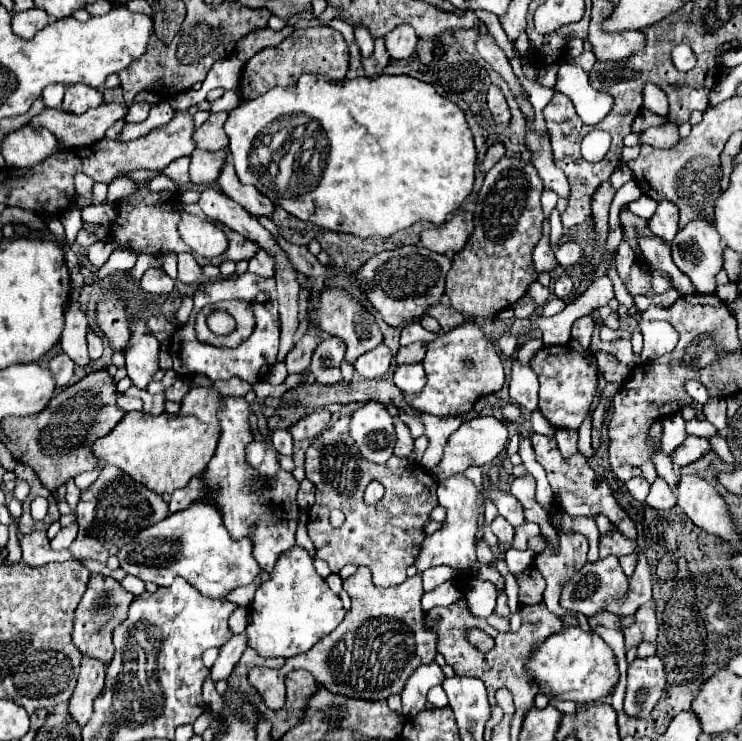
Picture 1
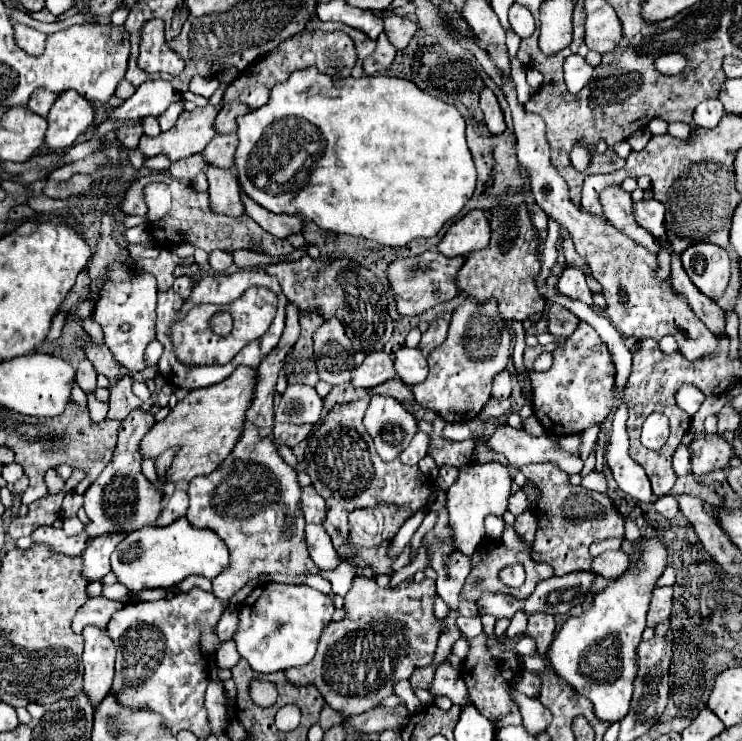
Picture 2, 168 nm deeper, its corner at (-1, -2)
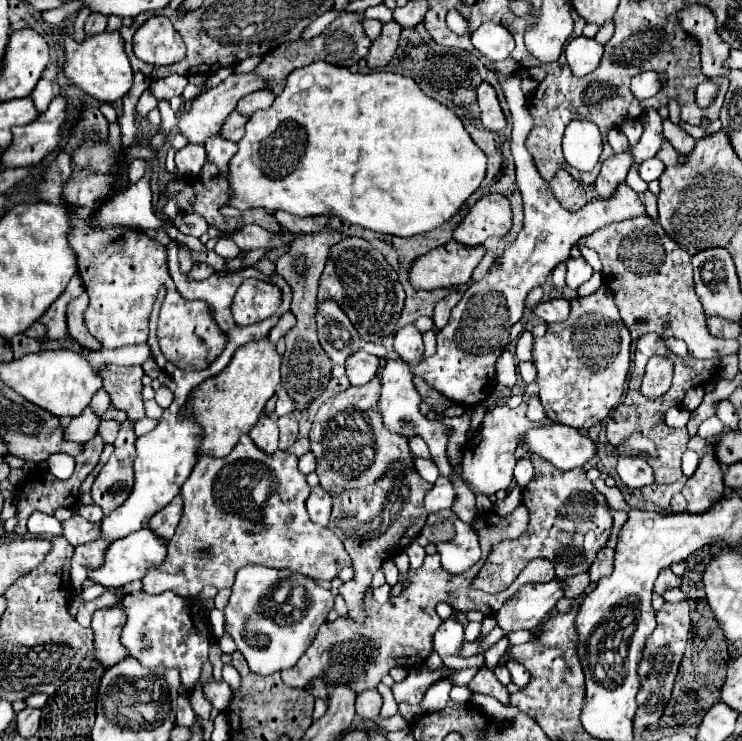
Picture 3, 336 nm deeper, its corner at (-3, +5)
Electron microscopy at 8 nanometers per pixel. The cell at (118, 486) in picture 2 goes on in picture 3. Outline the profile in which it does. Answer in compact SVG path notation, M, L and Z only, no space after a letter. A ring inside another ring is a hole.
M126 419L114 441L112 457L102 467L92 485L92 499L98 507L102 507L104 515L124 505L124 501L130 497L134 485L134 459L136 459L134 423Z

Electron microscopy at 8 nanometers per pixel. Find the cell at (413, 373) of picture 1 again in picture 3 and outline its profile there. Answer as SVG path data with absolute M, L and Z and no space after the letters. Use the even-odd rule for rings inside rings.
M414 325L402 327L394 337L394 349L402 357L402 361L414 365L424 359L424 345L422 335Z

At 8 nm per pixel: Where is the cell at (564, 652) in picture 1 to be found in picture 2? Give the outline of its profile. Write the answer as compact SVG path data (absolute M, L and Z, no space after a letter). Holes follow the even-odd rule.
M640 536L636 542L624 540L622 552L628 554L630 566L610 586L594 594L590 608L580 616L570 616L558 636L554 638L546 660L578 694L594 704L598 720L614 724L620 722L630 708L634 678L638 672L638 644L646 630L646 614L652 590L666 568L668 548L660 538Z

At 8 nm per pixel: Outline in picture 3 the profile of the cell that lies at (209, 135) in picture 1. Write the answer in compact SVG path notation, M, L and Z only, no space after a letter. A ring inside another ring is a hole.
M254 91L238 101L236 111L240 115L252 115L258 109L268 109L272 105L272 101L274 101L274 95L270 91Z

